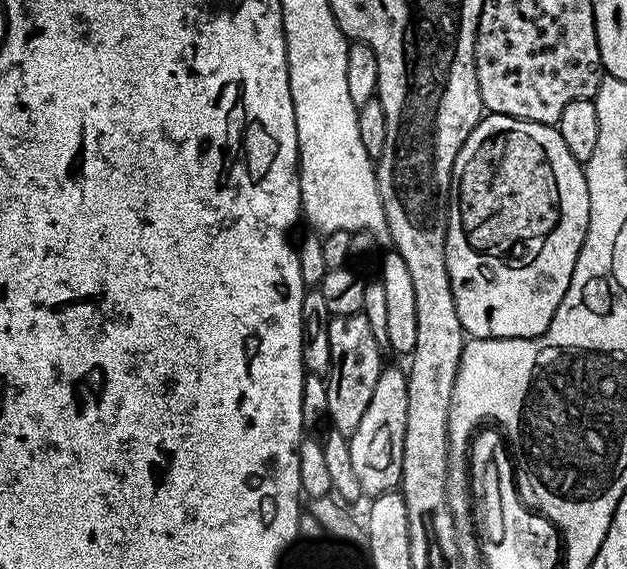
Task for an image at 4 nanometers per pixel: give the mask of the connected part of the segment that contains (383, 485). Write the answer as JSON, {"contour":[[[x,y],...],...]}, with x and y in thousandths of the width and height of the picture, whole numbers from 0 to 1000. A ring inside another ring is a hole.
{"contour":[[[643,645],[608,652],[603,678],[596,678],[596,699],[577,728],[577,743],[558,768],[558,807],[574,849],[576,866],[592,875],[627,863],[638,849],[641,833],[641,784],[648,763],[648,678],[651,664]]]}

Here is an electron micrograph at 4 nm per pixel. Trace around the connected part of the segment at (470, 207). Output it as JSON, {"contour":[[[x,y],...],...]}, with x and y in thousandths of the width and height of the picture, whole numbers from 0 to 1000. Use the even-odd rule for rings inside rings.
{"contour":[[[774,202],[756,221],[756,228],[743,243],[743,250],[737,257],[737,264],[730,264],[730,278],[724,278],[724,299],[721,301],[721,318],[718,320],[718,334],[715,336],[715,417],[711,418],[711,475],[718,489],[718,510],[724,517],[724,538],[730,545],[730,566],[737,566],[742,585],[748,592],[762,598],[847,598],[850,591],[863,591],[877,573],[877,566],[884,559],[884,552],[890,545],[890,538],[896,531],[896,524],[903,517],[903,510],[909,503],[909,489],[915,482],[915,467],[922,460],[922,446],[931,431],[931,420],[938,409],[938,392],[941,390],[941,341],[935,327],[935,313],[931,311],[931,297],[927,283],[915,278],[915,271],[909,271],[909,264],[903,264],[903,250],[896,250],[896,236],[882,220],[860,218],[858,214],[845,214],[844,211],[828,211],[818,204],[788,204]]]}

